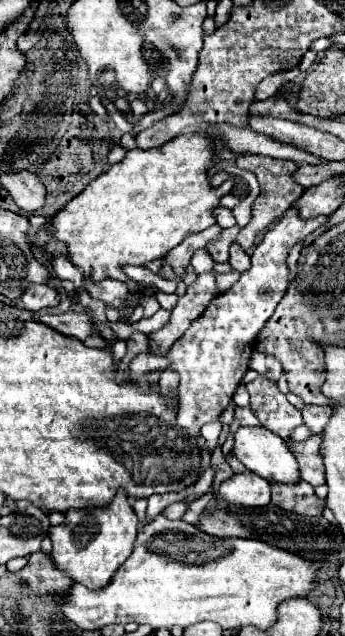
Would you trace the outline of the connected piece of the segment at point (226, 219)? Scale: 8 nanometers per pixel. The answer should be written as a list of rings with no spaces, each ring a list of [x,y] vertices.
[[[218,206],[218,208],[216,208],[214,218],[216,218],[216,222],[218,222],[222,228],[230,228],[230,226],[236,224],[236,218],[234,218],[232,210],[228,210],[228,208],[224,208],[224,206]]]

